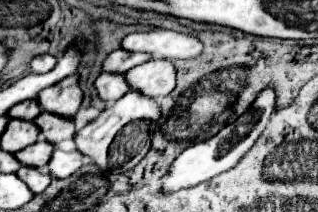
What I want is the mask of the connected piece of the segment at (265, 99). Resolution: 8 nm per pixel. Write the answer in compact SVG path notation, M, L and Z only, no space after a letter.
M266 88L266 90L256 98L256 102L252 104L252 108L250 108L238 122L234 122L234 128L224 128L224 130L220 130L220 134L216 134L214 138L186 148L186 150L170 164L168 172L164 174L164 178L162 178L162 192L164 192L164 194L170 194L170 192L176 192L176 190L182 190L182 188L190 188L190 186L196 186L196 184L200 184L200 182L204 182L204 180L214 178L214 176L220 174L220 172L230 170L230 168L252 148L252 144L258 140L258 136L260 136L262 130L266 128L266 122L268 122L270 116L274 114L274 98L276 98L276 96L274 96L274 90Z

